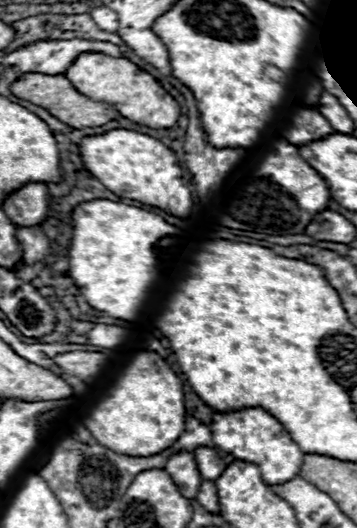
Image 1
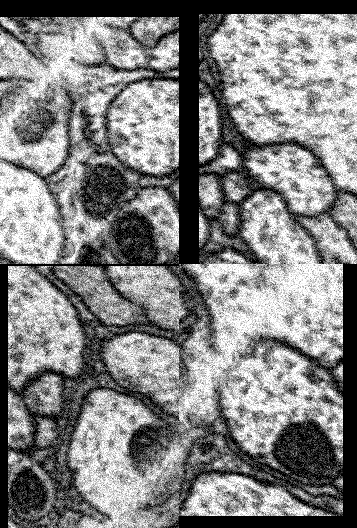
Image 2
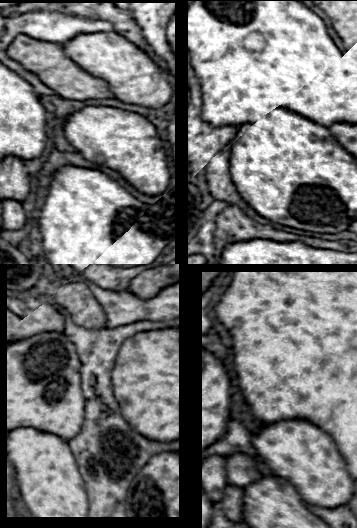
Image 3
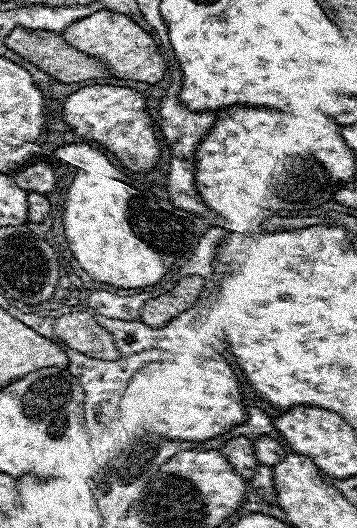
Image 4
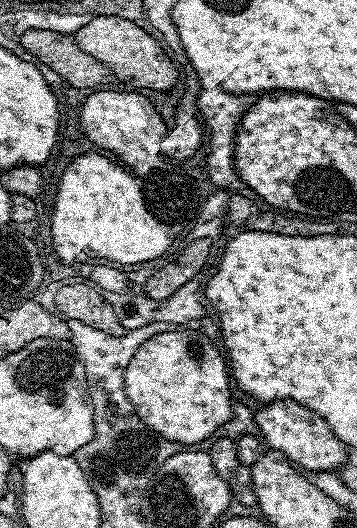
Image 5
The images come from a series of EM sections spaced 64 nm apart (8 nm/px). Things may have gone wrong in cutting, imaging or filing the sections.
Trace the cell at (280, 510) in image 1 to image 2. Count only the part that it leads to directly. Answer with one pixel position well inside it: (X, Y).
(289, 253)

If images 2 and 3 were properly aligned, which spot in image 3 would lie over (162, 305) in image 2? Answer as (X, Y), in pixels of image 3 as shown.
(122, 77)

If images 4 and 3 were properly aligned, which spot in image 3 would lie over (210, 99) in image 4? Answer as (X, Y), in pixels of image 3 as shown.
(235, 117)

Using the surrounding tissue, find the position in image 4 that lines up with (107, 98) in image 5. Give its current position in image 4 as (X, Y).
(101, 95)

